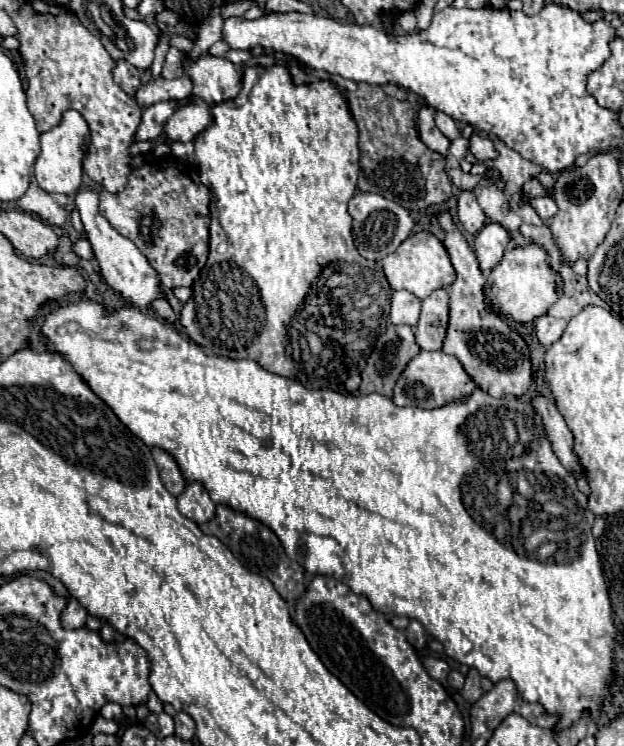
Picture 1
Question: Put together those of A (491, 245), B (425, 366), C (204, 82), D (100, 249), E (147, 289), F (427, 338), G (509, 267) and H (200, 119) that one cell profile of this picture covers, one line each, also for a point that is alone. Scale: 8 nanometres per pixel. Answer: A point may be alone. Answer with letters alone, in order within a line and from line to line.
A
B
C
D E
F
G
H

